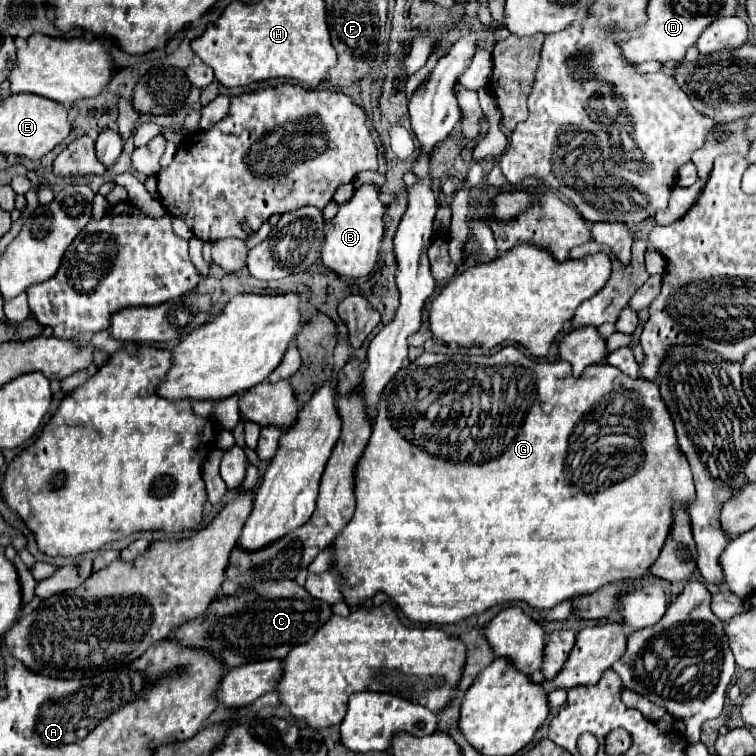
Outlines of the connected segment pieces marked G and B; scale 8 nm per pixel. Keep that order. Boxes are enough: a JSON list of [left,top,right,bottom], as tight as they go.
[[330,346,694,624],[322,186,384,282]]

